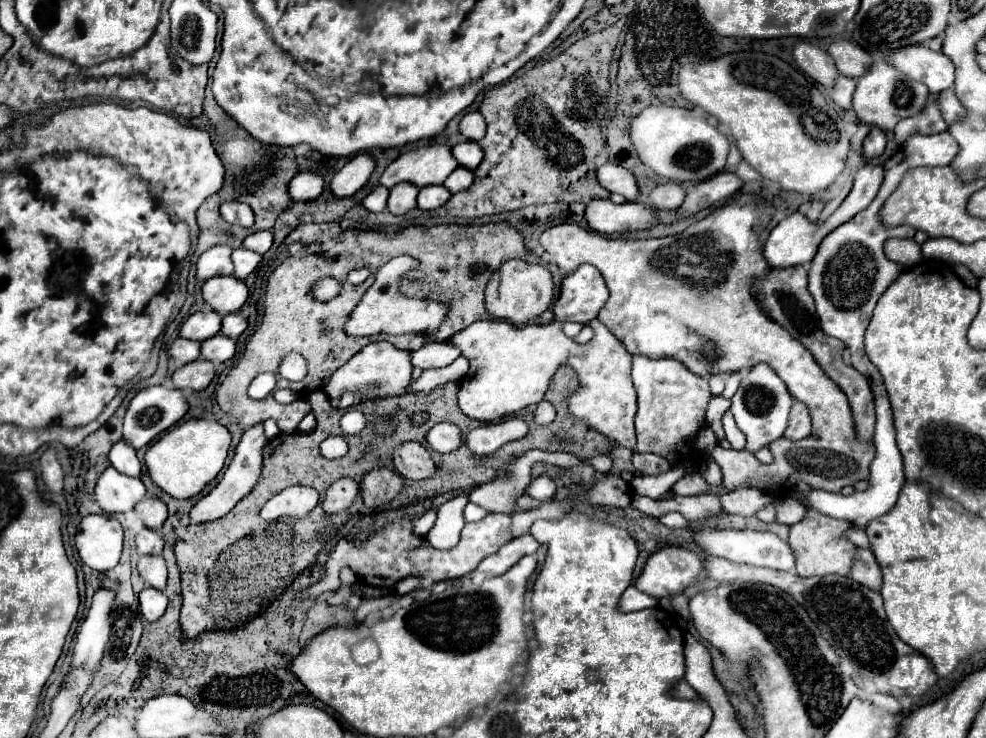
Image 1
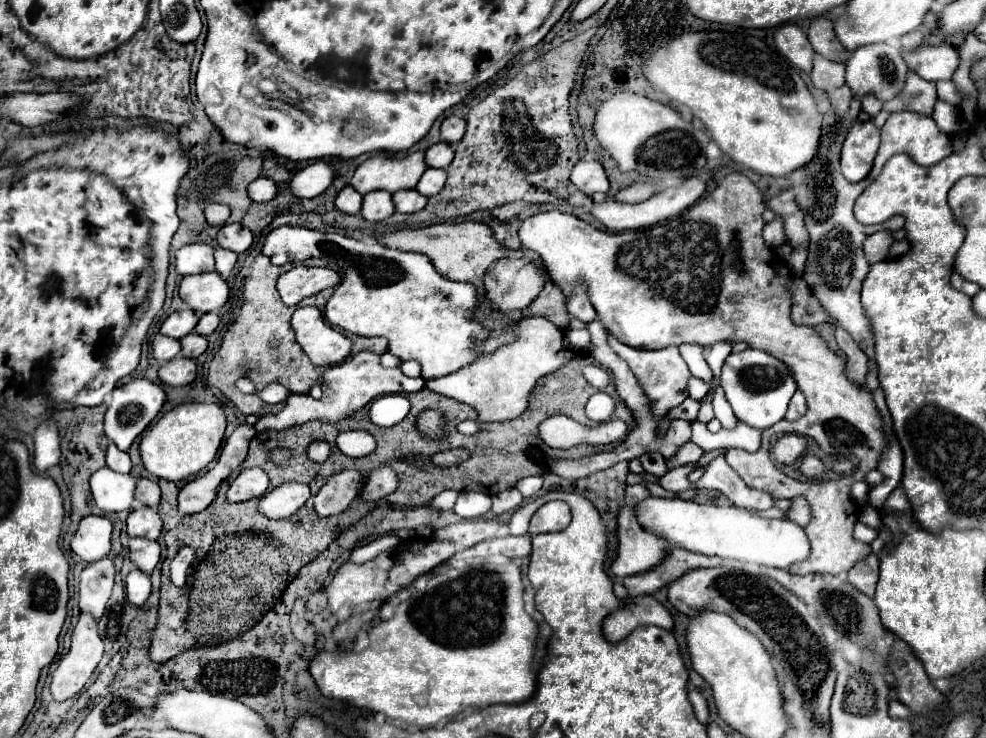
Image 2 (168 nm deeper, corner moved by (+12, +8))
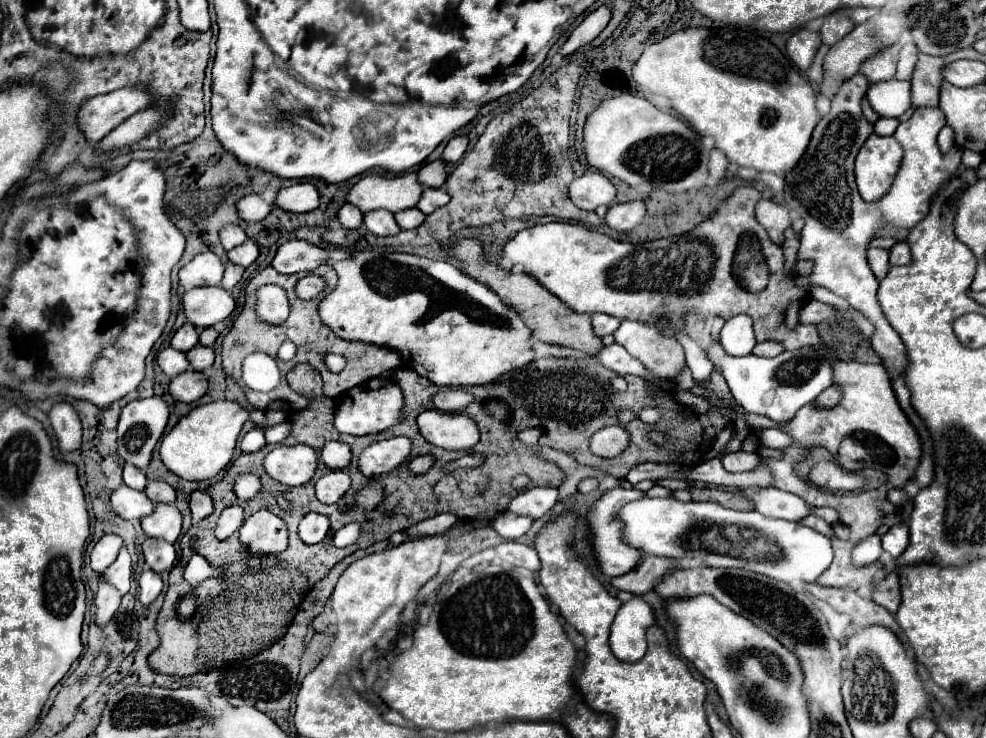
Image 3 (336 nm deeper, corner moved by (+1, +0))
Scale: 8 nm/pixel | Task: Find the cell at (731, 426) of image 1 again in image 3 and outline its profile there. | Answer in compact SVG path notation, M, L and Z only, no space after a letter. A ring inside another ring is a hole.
M742 488L744 496L754 502L754 508L760 510L764 516L782 518L782 520L802 520L812 514L814 506L798 498L796 494L778 490L778 488Z

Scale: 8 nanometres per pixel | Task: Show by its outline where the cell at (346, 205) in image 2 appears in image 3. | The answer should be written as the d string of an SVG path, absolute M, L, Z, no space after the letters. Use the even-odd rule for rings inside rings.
M344 204L344 206L340 208L340 212L338 212L340 224L342 224L344 228L348 228L348 230L360 228L360 226L362 226L362 218L364 218L364 214L362 214L356 206L350 206L350 204Z

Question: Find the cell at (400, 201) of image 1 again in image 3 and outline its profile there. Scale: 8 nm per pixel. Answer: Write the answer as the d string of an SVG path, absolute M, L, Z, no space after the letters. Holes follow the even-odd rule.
M374 210L364 216L364 226L376 236L396 236L400 232L394 214L386 210Z

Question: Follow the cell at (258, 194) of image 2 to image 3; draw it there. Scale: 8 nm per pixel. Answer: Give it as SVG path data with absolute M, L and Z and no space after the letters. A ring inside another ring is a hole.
M250 194L250 196L244 196L236 208L244 222L260 222L270 214L272 204L266 204L258 194Z

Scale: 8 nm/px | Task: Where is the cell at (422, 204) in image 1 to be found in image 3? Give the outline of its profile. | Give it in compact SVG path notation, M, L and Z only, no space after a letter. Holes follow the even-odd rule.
M408 208L408 210L402 210L396 214L396 222L402 230L412 230L412 228L418 228L422 222L424 222L424 214L418 210L418 208Z

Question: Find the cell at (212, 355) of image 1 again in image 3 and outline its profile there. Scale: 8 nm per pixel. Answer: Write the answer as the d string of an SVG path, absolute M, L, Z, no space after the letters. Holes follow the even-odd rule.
M198 344L198 346L194 346L192 350L186 352L186 358L188 358L192 370L202 372L202 370L206 370L206 368L210 368L214 364L214 350Z

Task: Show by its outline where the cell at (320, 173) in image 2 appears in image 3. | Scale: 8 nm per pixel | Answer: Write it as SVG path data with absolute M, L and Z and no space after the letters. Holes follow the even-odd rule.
M298 182L282 188L274 200L276 206L288 212L312 212L320 204L320 194L312 182Z

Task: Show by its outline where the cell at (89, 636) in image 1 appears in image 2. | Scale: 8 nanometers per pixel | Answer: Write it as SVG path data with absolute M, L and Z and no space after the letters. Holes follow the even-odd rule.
M109 556L89 564L79 578L79 610L89 614L93 620L99 620L111 596L113 578L115 578L115 564Z

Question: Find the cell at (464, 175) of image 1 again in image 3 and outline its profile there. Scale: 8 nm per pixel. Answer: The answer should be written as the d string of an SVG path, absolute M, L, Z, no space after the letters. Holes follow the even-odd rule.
M426 188L426 190L422 192L422 198L420 198L420 202L416 204L416 208L418 208L420 212L424 212L424 214L432 214L434 210L442 208L448 200L450 200L450 196L446 194L444 188Z

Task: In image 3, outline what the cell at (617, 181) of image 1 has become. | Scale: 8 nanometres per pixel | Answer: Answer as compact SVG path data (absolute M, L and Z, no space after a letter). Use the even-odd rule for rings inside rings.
M586 172L580 178L574 178L574 182L568 188L568 194L580 210L596 210L602 204L612 204L616 198L614 184L600 172Z

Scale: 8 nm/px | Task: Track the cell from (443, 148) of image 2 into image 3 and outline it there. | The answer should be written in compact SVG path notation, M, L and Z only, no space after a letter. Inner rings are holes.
M442 160L428 162L418 172L418 182L426 188L440 188L446 182L446 178L448 178L448 172L446 172L446 164Z

